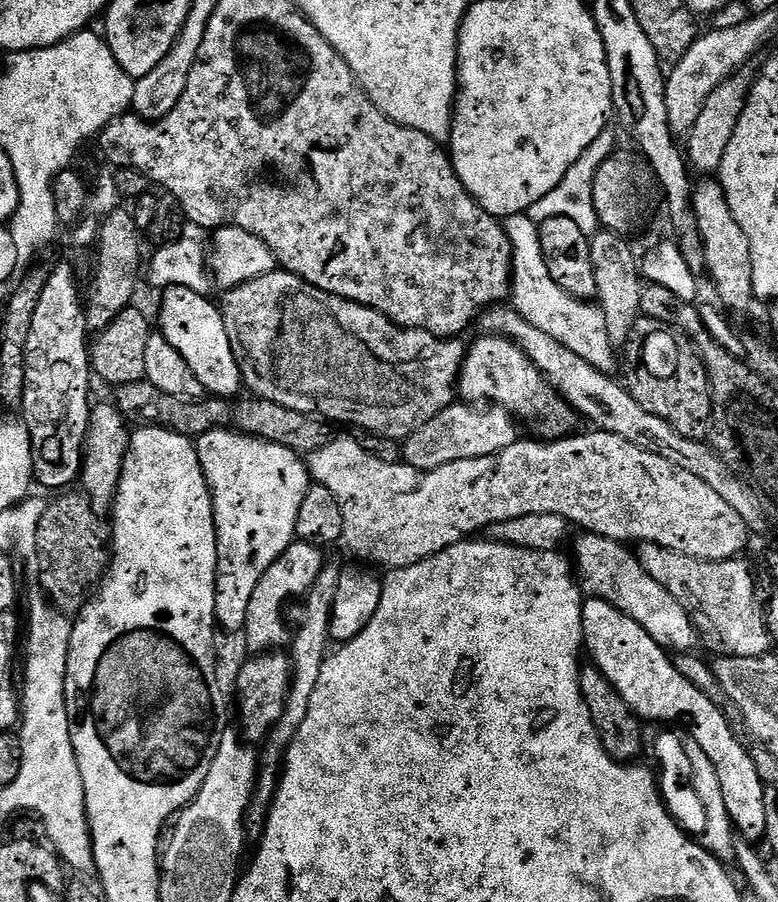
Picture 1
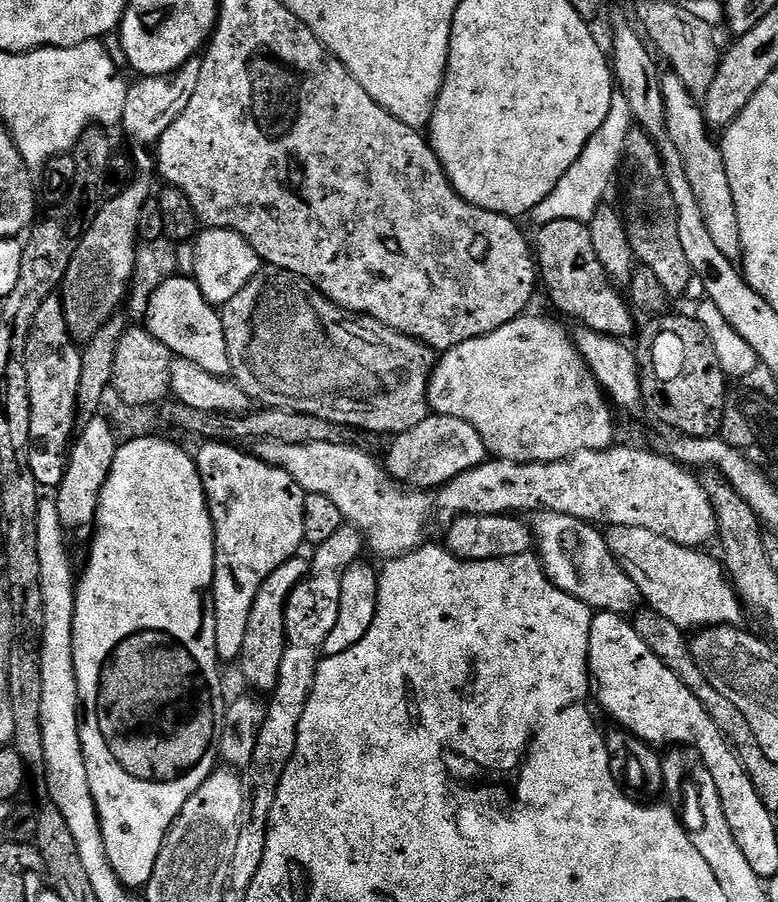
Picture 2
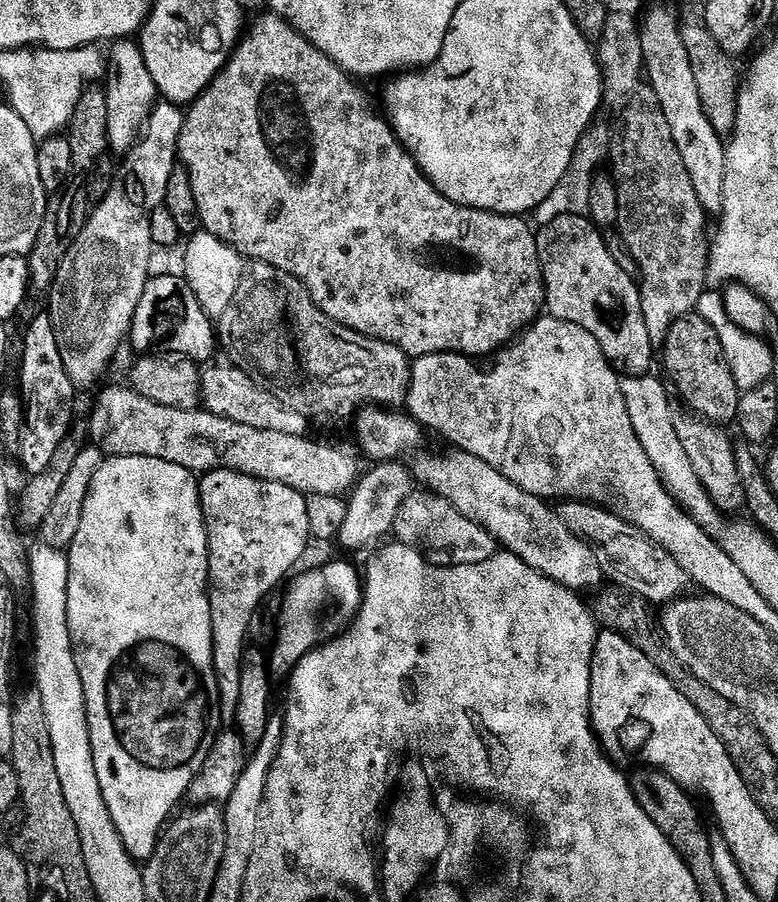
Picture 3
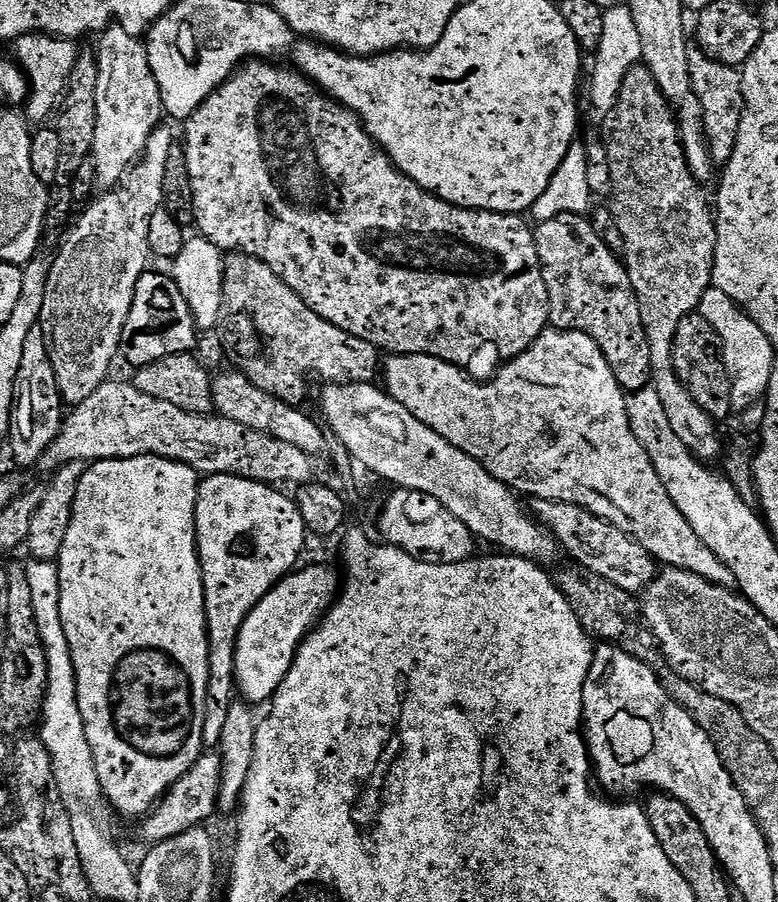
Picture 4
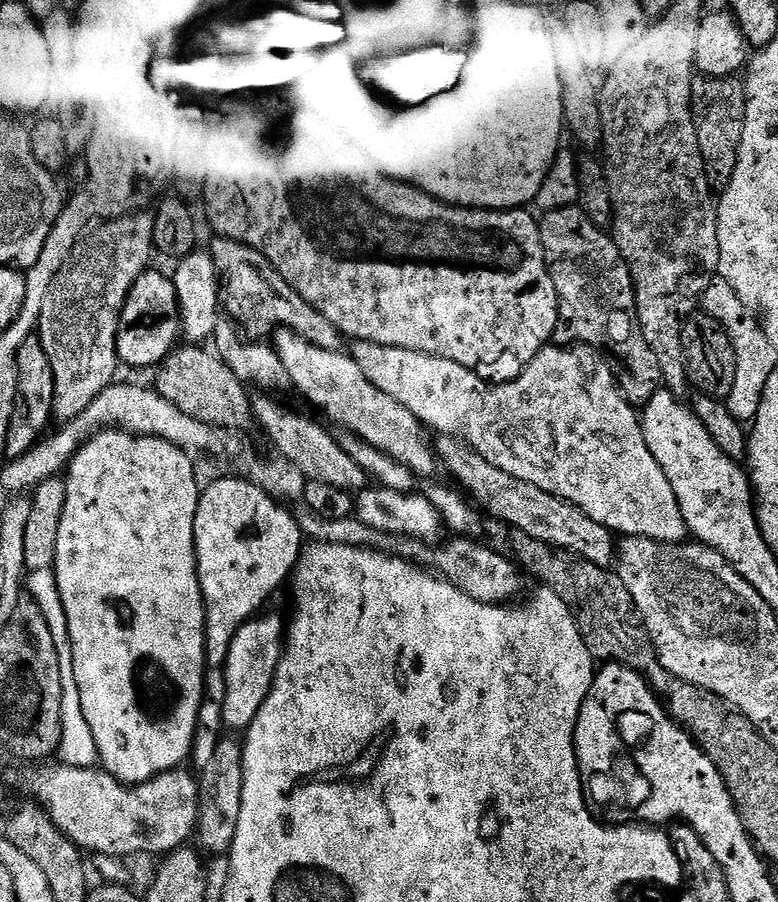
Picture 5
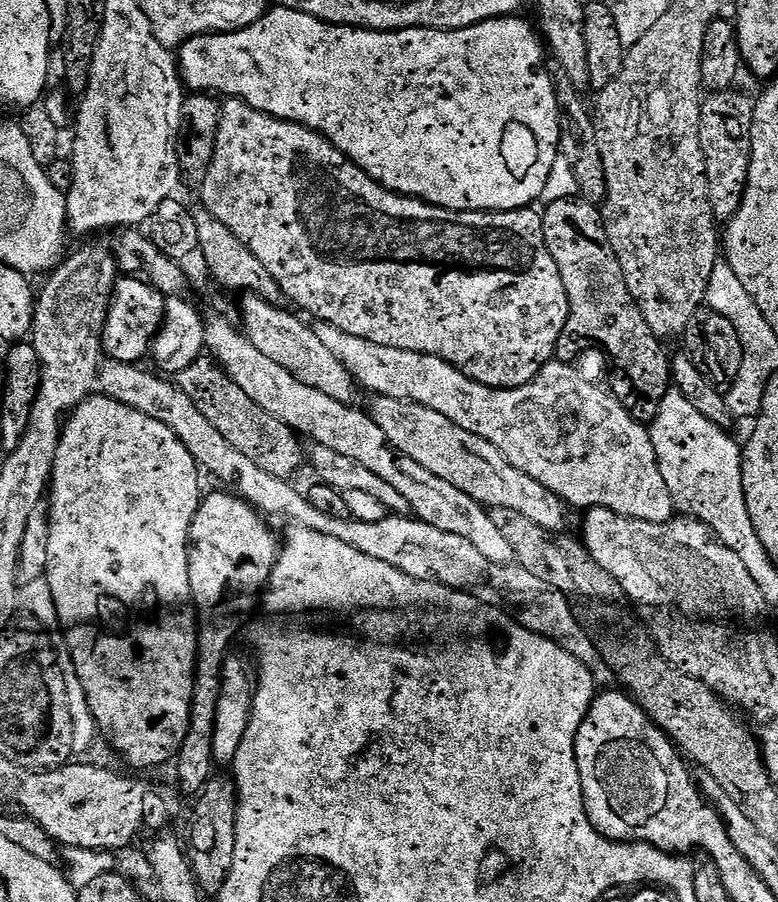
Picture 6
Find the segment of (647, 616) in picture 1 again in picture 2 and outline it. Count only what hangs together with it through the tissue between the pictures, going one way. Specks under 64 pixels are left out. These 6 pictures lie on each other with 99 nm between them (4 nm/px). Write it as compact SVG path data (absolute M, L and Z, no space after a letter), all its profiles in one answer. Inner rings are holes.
M541 510L531 517L530 527L535 555L544 567L549 582L558 586L558 590L601 612L628 614L637 607L638 593L634 582L630 582L622 566L618 566L614 554L610 554L605 533L597 525L588 524L570 514Z

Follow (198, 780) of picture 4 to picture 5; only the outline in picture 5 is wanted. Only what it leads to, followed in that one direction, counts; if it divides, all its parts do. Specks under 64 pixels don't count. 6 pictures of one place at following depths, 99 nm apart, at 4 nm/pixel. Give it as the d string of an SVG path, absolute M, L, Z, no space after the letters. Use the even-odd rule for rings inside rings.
M56 762L51 766L29 768L32 768L29 772L10 773L6 776L7 783L13 789L24 787L36 799L33 801L52 819L54 826L58 826L58 830L62 830L62 834L66 834L66 838L70 838L70 842L74 842L76 847L85 853L117 858L143 853L160 858L185 847L189 843L188 839L193 839L200 809L200 785L197 777L187 772L187 767L172 768L168 772L158 774L153 780L131 786L115 780L99 767L78 768Z

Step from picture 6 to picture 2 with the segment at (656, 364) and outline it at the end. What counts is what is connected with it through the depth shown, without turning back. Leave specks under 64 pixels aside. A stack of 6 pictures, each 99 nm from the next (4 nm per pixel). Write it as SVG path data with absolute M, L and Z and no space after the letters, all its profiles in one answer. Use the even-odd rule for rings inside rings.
M580 218L559 220L539 225L537 232L540 233L537 234L536 240L534 236L534 255L538 265L538 276L542 281L543 291L544 288L548 291L553 306L570 319L577 320L580 326L587 331L600 332L603 336L628 338L632 332L633 309L630 307L625 293L612 282L611 278L607 276L606 270L602 268L602 263L594 252L587 223Z

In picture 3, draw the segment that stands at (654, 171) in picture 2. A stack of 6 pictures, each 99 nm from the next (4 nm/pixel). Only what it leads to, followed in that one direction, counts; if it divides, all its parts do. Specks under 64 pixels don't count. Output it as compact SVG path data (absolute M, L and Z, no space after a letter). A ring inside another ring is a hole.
M648 90L635 92L632 101L619 113L618 120L620 128L618 124L610 149L610 175L618 194L615 227L620 230L619 239L624 241L640 267L638 280L646 330L650 330L654 342L663 342L670 326L678 322L678 318L696 312L696 304L706 291L707 284L704 283L710 277L710 252L706 240L704 244L706 213L702 202L698 202L698 194L694 194L694 182L690 182L690 174L686 174L686 162L682 162L678 146L674 146L674 134L670 134L658 98Z

